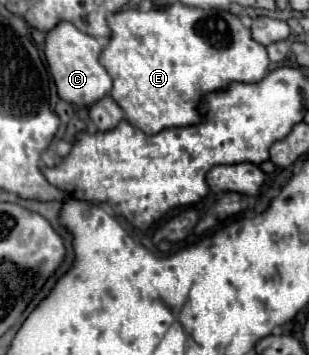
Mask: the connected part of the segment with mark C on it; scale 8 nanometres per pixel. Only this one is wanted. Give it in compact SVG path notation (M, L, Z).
M69 22L57 24L47 34L45 56L49 62L51 74L55 78L57 92L63 100L77 104L77 106L93 106L97 100L101 100L103 96L107 96L111 92L111 76L99 62L101 52L103 52L103 48L99 46L99 42L93 36L83 34Z

